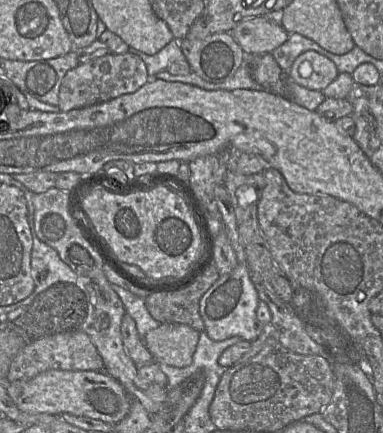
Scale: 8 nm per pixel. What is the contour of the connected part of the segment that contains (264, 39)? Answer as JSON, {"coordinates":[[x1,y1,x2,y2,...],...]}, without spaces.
{"coordinates":[[267,16,244,20,232,30,231,35,247,57,271,53,289,37,288,32,278,23,278,20]]}

